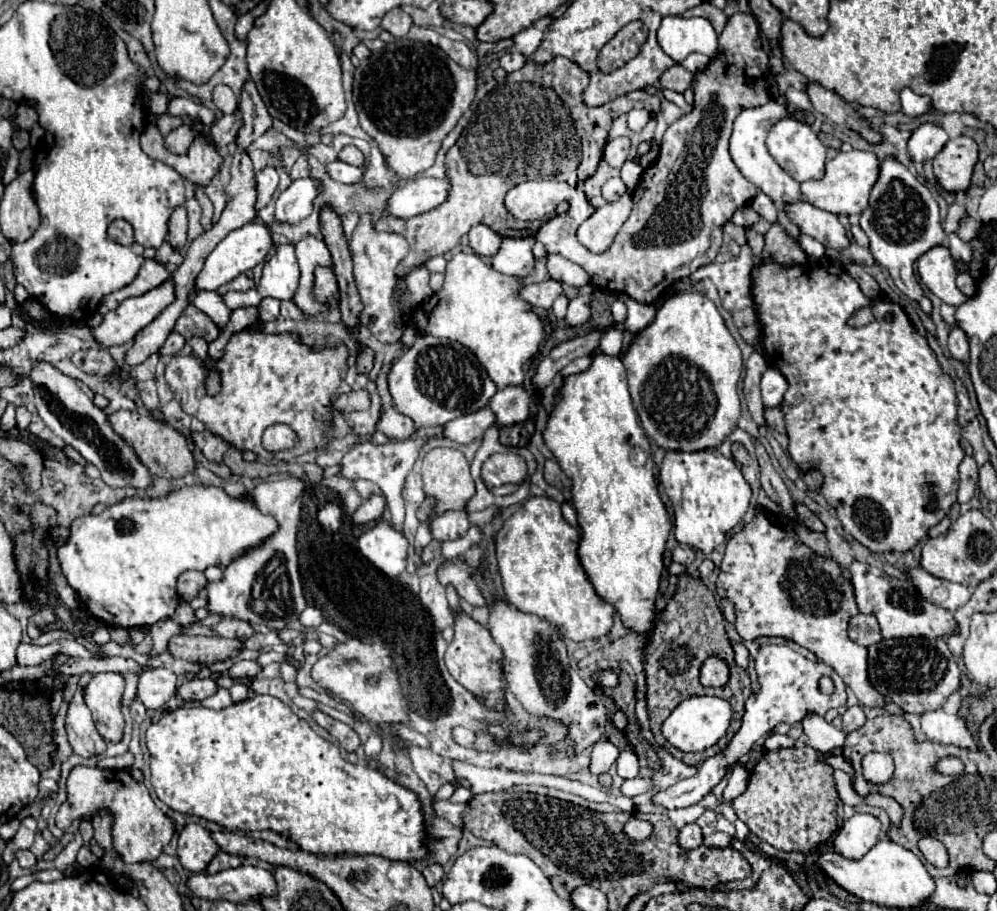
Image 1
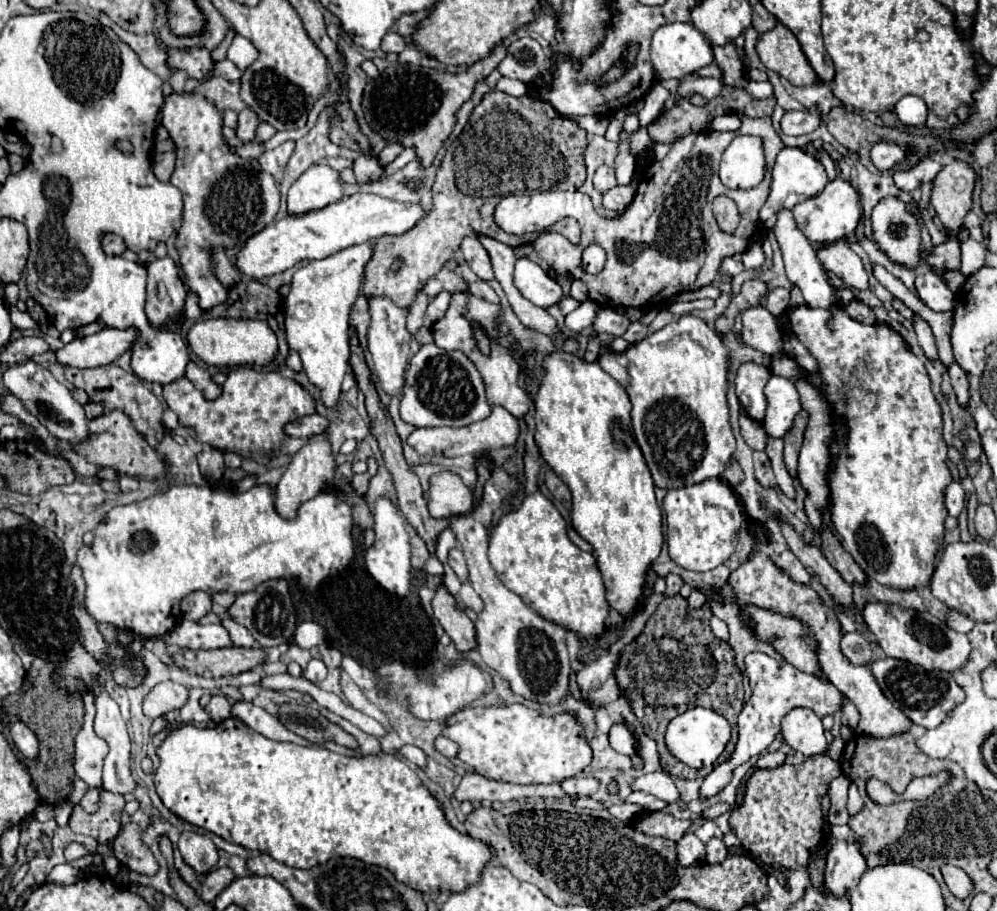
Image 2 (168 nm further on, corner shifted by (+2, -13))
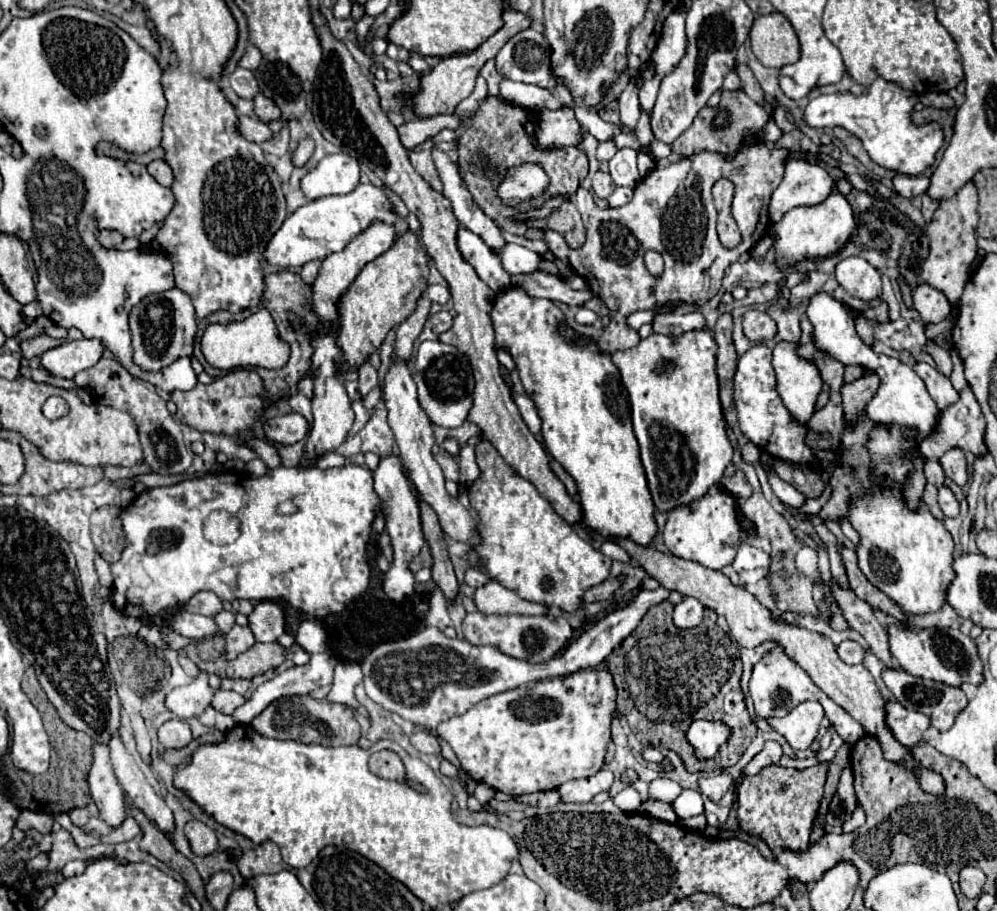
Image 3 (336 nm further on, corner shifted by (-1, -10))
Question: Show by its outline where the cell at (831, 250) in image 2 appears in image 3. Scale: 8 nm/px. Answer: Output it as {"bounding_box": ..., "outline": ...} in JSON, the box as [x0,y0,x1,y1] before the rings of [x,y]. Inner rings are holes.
{"bounding_box":[837,257,881,301],"outline":[[[847,257],[837,265],[837,281],[851,295],[863,301],[881,297],[881,275],[861,257]]]}

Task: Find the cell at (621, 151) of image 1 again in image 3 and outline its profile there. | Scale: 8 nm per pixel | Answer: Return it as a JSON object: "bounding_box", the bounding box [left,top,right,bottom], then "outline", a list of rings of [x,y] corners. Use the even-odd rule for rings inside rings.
{"bounding_box":[593,171,615,199],"outline":[[[597,171],[597,173],[593,175],[593,193],[595,193],[597,197],[607,199],[613,191],[615,191],[615,183],[613,183],[611,175],[609,175],[609,173],[603,173],[603,171]]]}

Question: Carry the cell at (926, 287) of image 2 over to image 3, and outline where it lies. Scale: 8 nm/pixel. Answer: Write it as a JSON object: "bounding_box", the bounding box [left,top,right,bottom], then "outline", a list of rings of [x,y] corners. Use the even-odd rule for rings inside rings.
{"bounding_box":[913,283,951,325],"outline":[[[921,283],[915,289],[913,305],[925,325],[939,323],[951,313],[951,305],[947,303],[945,295],[941,291],[935,291],[933,287],[927,287],[927,283]]]}

